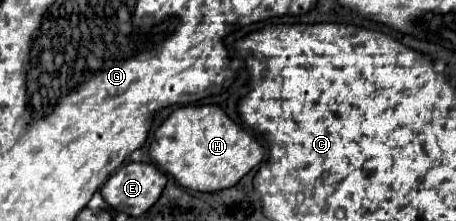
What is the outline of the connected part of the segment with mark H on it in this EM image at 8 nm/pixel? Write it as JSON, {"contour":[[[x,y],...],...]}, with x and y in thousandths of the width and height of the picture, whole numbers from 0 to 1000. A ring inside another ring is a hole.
{"contour":[[[417,471],[377,498],[377,516],[338,588],[325,688],[355,778],[377,787],[399,851],[430,869],[504,851],[579,715],[579,670],[561,615],[504,543],[474,471]]]}

